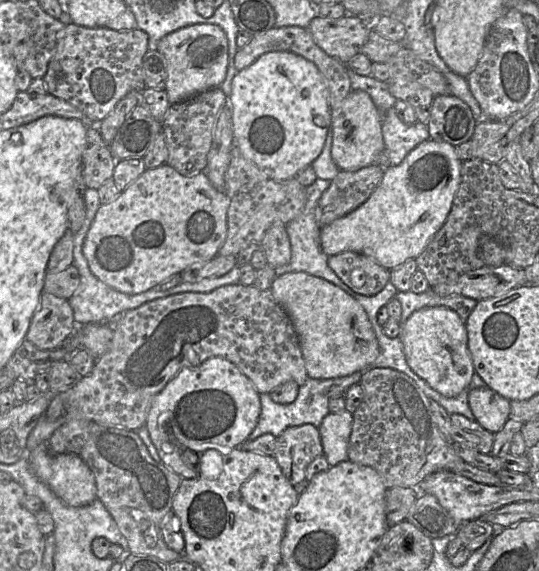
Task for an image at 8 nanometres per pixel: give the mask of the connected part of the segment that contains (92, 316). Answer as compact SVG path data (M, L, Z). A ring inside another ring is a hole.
M86 188L84 193L84 202L86 215L79 231L74 235L73 265L75 265L80 274L80 284L74 294L68 299L73 309L74 320L77 325L87 323L111 323L113 325L118 317L128 310L135 309L148 301L174 294L174 287L162 291L158 289L149 289L138 294L126 294L119 292L99 280L91 271L86 257L83 253L83 245L87 232L95 218L100 207L98 189ZM113 323L113 324L112 324Z

